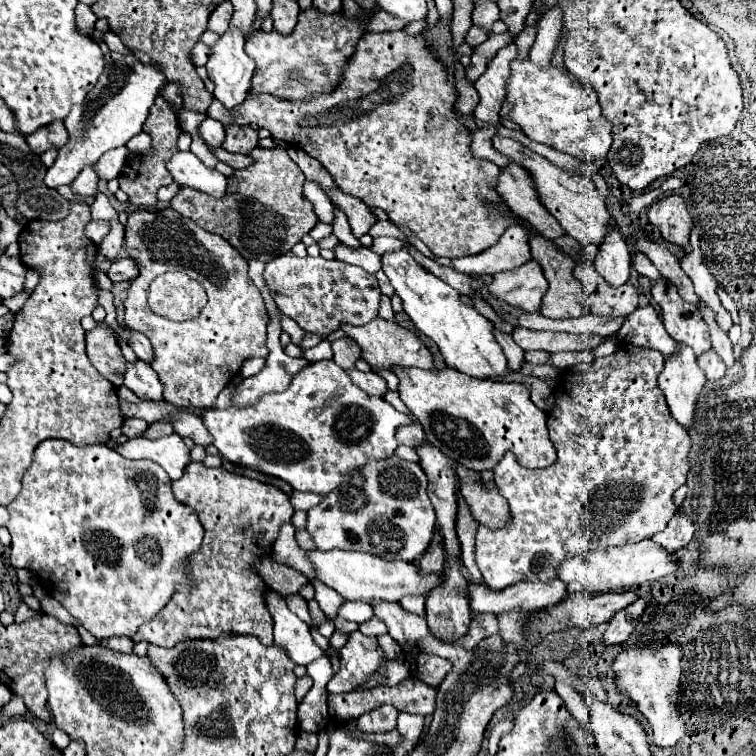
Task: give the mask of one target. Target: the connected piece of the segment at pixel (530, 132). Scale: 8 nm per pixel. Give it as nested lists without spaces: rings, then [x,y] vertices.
[[[530,59],[522,63],[510,63],[512,75],[508,83],[506,101],[512,103],[510,119],[536,143],[554,147],[556,151],[578,157],[580,161],[596,161],[608,155],[612,135],[608,121],[604,121],[596,91],[586,91],[582,85],[574,85],[556,67],[540,69]]]

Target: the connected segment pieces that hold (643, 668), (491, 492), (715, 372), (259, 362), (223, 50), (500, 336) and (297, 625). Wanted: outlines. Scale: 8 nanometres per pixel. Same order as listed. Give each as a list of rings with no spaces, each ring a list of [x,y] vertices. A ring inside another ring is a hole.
[[[668,643],[658,649],[656,647],[628,647],[622,653],[618,653],[618,657],[612,663],[616,689],[624,693],[630,699],[630,703],[636,705],[638,713],[646,717],[652,729],[652,743],[662,749],[678,745],[686,733],[686,727],[678,709],[678,701],[682,693],[682,677],[684,677],[682,661],[684,661],[684,653],[680,645]]]
[[[494,481],[464,483],[462,495],[466,497],[466,503],[470,505],[470,511],[480,525],[488,529],[500,529],[506,525],[510,509],[508,503],[500,497],[500,491],[496,489]]]
[[[710,349],[708,353],[704,353],[704,357],[698,359],[698,367],[704,371],[706,379],[710,379],[710,381],[722,379],[724,377],[724,371],[726,371],[724,363],[720,361],[720,357],[716,357],[716,351],[714,349]]]
[[[253,357],[244,361],[242,369],[240,369],[240,375],[242,377],[250,377],[250,375],[256,375],[260,369],[264,367],[264,358]]]
[[[240,29],[226,31],[220,41],[212,45],[206,69],[214,83],[214,97],[226,109],[236,107],[246,99],[254,65],[244,53],[244,35]]]
[[[494,329],[494,337],[496,337],[496,341],[502,345],[502,349],[506,353],[510,371],[518,371],[520,365],[522,365],[522,361],[524,361],[524,351],[514,343],[514,339],[510,335],[506,335],[506,333],[498,331],[498,329]]]
[[[266,591],[266,603],[274,619],[274,645],[284,649],[296,665],[308,665],[322,657],[322,649],[312,641],[310,629],[286,605],[276,591]]]

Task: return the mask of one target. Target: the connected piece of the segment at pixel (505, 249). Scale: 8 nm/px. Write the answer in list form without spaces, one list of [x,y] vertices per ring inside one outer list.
[[[512,225],[504,231],[500,241],[478,255],[468,255],[454,259],[454,269],[460,273],[478,273],[478,275],[494,275],[502,271],[516,269],[532,259],[530,253],[530,231],[524,225]]]

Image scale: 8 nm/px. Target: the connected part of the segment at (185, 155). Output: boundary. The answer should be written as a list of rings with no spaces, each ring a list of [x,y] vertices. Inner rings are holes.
[[[180,151],[168,161],[168,171],[172,173],[174,181],[184,187],[192,187],[202,191],[210,197],[224,197],[228,179],[218,173],[216,169],[204,167],[204,163],[190,151]]]

